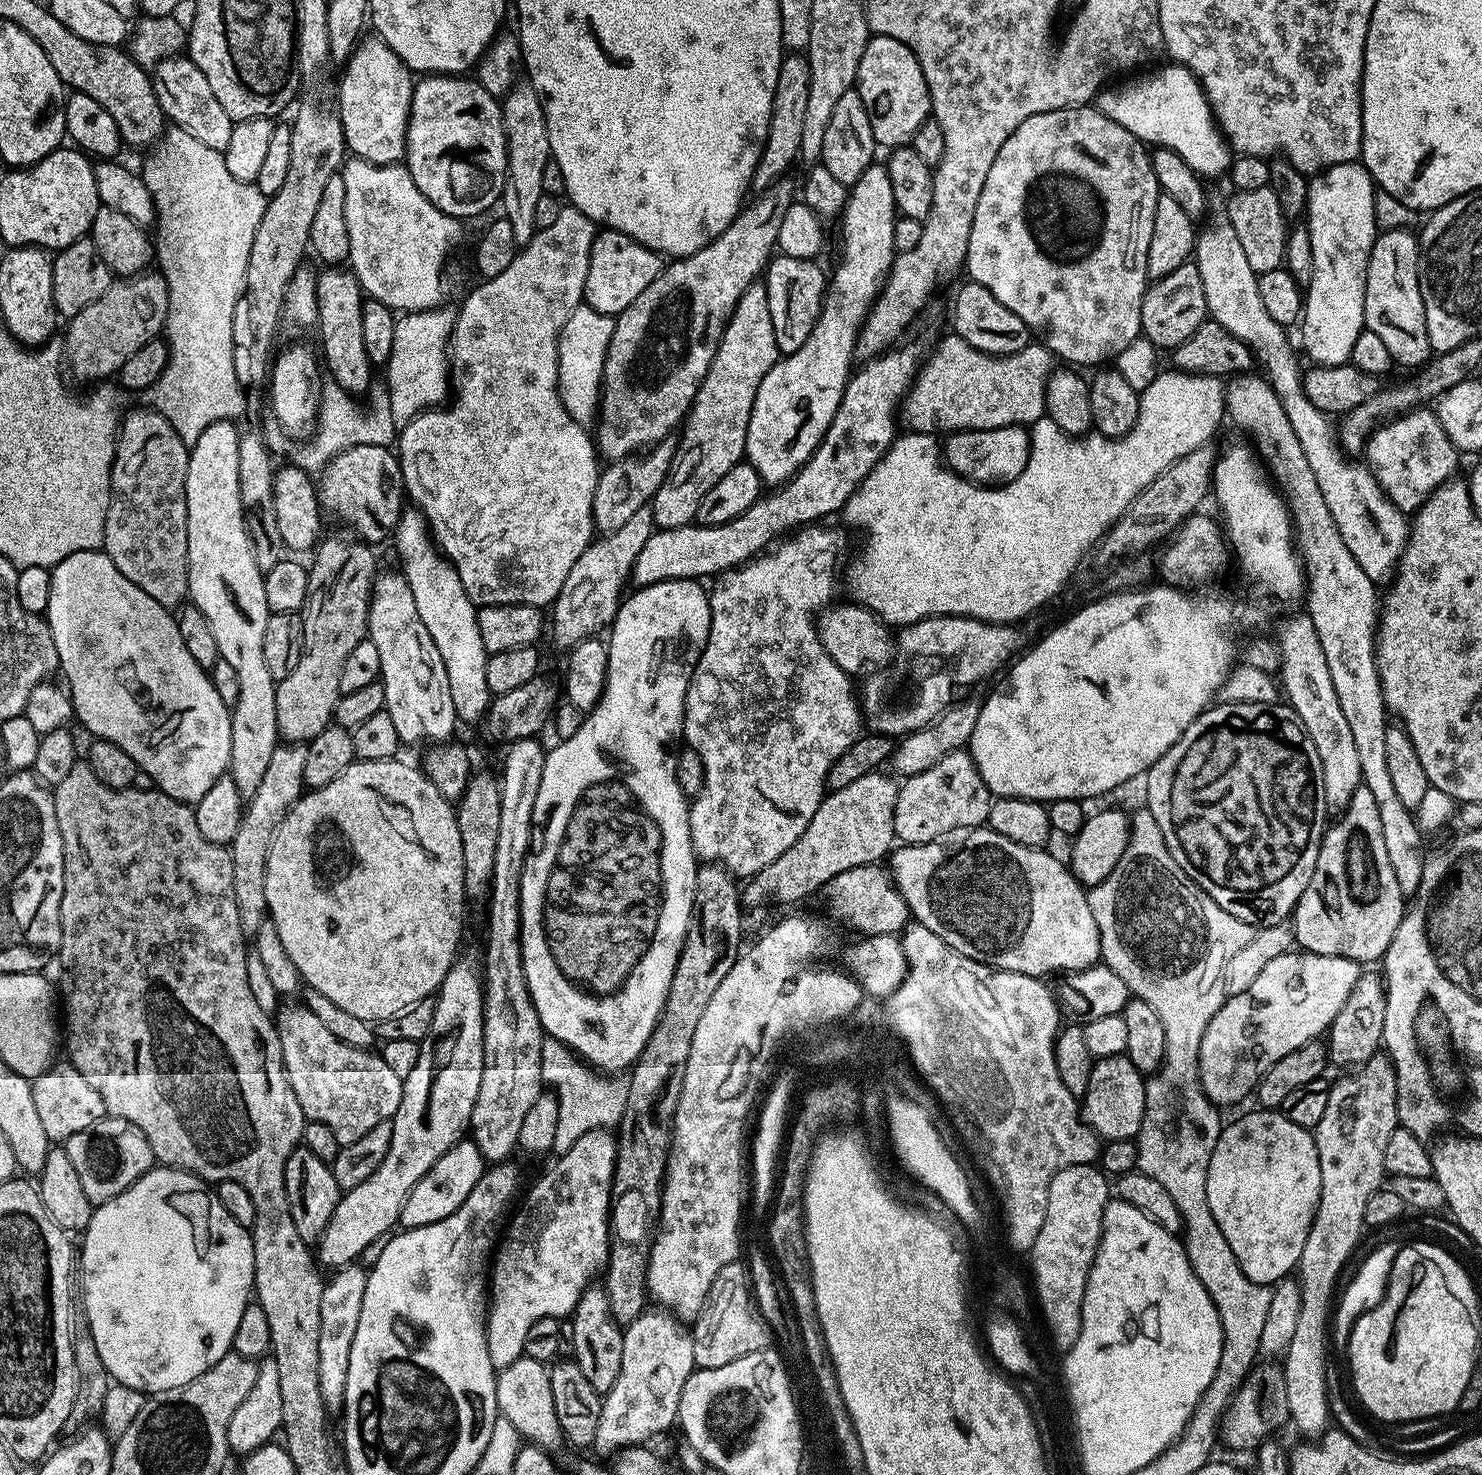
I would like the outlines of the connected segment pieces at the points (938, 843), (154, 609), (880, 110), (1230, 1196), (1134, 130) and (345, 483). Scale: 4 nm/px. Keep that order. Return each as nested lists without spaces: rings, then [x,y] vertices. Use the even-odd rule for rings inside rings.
[[[981,826],[950,830],[925,844],[904,844],[891,853],[891,860],[890,875],[908,906],[911,919],[917,924],[926,926],[926,930],[934,930],[934,934],[938,934],[938,938],[942,938],[942,942],[946,942],[946,946],[950,946],[953,952],[966,954],[966,958],[974,958],[1002,972],[1017,972],[1037,978],[1047,977],[1047,972],[1060,972],[1059,974],[1081,972],[1101,959],[1098,922],[1094,922],[1094,914],[1090,914],[1087,891],[1073,876],[1067,863],[1061,857],[1059,860],[1058,857],[1051,856],[1044,848],[1027,848],[1018,842],[1010,842],[1010,838],[1002,838],[1002,834],[998,834],[992,828]]]
[[[82,550],[78,554],[70,554],[51,569],[51,574],[50,602],[46,619],[50,626],[50,634],[54,634],[54,646],[58,650],[60,659],[59,671],[64,672],[65,678],[68,679],[66,688],[72,697],[75,719],[84,723],[85,730],[90,734],[89,737],[109,740],[122,746],[122,750],[126,750],[126,754],[134,758],[137,769],[150,774],[153,785],[159,791],[170,798],[181,800],[183,804],[195,805],[196,801],[202,798],[202,794],[206,794],[206,790],[210,790],[210,786],[214,786],[214,782],[218,782],[218,778],[229,771],[232,713],[222,702],[222,698],[218,698],[218,690],[214,690],[211,675],[205,668],[198,666],[198,662],[194,662],[194,657],[190,655],[190,650],[186,650],[186,642],[182,642],[177,617],[169,609],[154,602],[154,598],[150,598],[146,590],[134,586],[134,582],[130,582],[130,578],[126,578],[126,574],[122,574],[122,570],[114,566],[114,562],[103,550]]]
[[[869,35],[866,50],[862,50],[862,62],[858,62],[854,87],[862,98],[862,106],[866,106],[870,130],[874,130],[874,138],[881,149],[911,145],[918,126],[930,118],[932,99],[922,66],[918,66],[918,58],[914,53],[894,38]]]
[[[1257,1110],[1240,1116],[1223,1125],[1220,1137],[1214,1146],[1214,1154],[1210,1154],[1210,1166],[1206,1174],[1206,1202],[1210,1202],[1210,1214],[1214,1214],[1214,1222],[1218,1222],[1218,1230],[1222,1230],[1222,1238],[1226,1238],[1230,1250],[1234,1250],[1234,1258],[1238,1258],[1238,1266],[1242,1266],[1242,1274],[1259,1284],[1275,1285],[1277,1280],[1285,1279],[1288,1272],[1297,1267],[1302,1254],[1302,1246],[1306,1246],[1306,1234],[1310,1234],[1310,1226],[1316,1217],[1318,1202],[1322,1194],[1322,1170],[1318,1166],[1318,1150],[1315,1135],[1302,1126],[1294,1126],[1290,1118],[1286,1118],[1280,1110]]]
[[[1168,62],[1165,65],[1165,68],[1153,67],[1148,70],[1153,70],[1153,72],[1145,71],[1131,78],[1121,79],[1124,80],[1121,84],[1113,83],[1105,87],[1097,92],[1094,107],[1102,114],[1106,114],[1106,118],[1114,118],[1118,126],[1126,126],[1126,130],[1130,130],[1130,134],[1134,134],[1145,145],[1174,150],[1174,154],[1178,154],[1178,158],[1182,158],[1182,162],[1186,162],[1186,166],[1190,166],[1190,170],[1194,170],[1197,176],[1201,178],[1223,177],[1234,156],[1223,132],[1217,125],[1216,117],[1212,115],[1212,108],[1208,104],[1204,87],[1197,82],[1196,76],[1190,69],[1183,68],[1181,64],[1175,62]]]
[[[354,446],[336,455],[325,465],[318,491],[323,511],[339,515],[357,537],[372,546],[377,546],[395,533],[406,504],[400,460],[389,447]]]

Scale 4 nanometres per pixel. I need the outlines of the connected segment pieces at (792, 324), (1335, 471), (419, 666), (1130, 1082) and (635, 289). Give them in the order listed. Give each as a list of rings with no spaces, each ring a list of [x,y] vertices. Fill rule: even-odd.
[[[783,254],[773,255],[768,262],[766,283],[768,285],[768,301],[770,302],[770,318],[774,322],[774,342],[778,342],[778,350],[781,354],[798,350],[802,346],[802,342],[806,342],[806,338],[810,338],[820,317],[820,312],[824,308],[826,272],[823,272],[816,263],[815,259],[803,260],[797,256]]]
[[[1220,210],[1210,216],[1207,217],[1208,225],[1199,229],[1194,249],[1194,263],[1198,266],[1198,274],[1202,274],[1202,286],[1206,290],[1208,315],[1230,330],[1234,338],[1247,344],[1258,364],[1265,368],[1266,379],[1276,391],[1294,434],[1298,434],[1298,442],[1302,442],[1306,462],[1310,462],[1310,470],[1314,470],[1314,478],[1318,478],[1322,498],[1326,498],[1326,506],[1334,517],[1334,526],[1338,526],[1338,534],[1342,534],[1342,542],[1346,542],[1346,550],[1350,550],[1350,554],[1354,554],[1354,562],[1366,570],[1366,578],[1378,586],[1383,585],[1383,580],[1384,583],[1391,581],[1408,544],[1409,517],[1390,503],[1369,468],[1361,461],[1359,464],[1356,461],[1359,459],[1346,454],[1340,447],[1337,425],[1328,413],[1318,410],[1318,406],[1306,398],[1302,367],[1296,361],[1296,352],[1284,333],[1287,332],[1285,325],[1274,322],[1266,306],[1262,306],[1256,281],[1258,273],[1252,269],[1246,253],[1242,251],[1238,234],[1234,234],[1234,226],[1230,226],[1227,211]]]
[[[381,571],[376,581],[372,583],[367,639],[372,640],[374,646],[378,646],[379,681],[384,685],[384,711],[390,714],[394,722],[394,730],[398,730],[401,745],[440,746],[451,741],[452,731],[458,727],[458,721],[454,710],[454,698],[450,698],[450,681],[446,679],[446,666],[442,666],[442,654],[438,654],[438,646],[434,646],[434,638],[430,638],[426,625],[418,615],[414,594],[410,594],[410,586],[399,571]]]
[[[1127,1054],[1096,1060],[1090,1070],[1090,1086],[1086,1086],[1086,1094],[1082,1097],[1084,1123],[1091,1126],[1104,1142],[1139,1136],[1146,1106],[1145,1083],[1145,1077],[1136,1069],[1134,1062],[1130,1062]]]
[[[613,228],[597,231],[590,250],[590,270],[586,270],[586,286],[583,303],[613,318],[620,315],[654,278],[658,278],[662,267],[660,253],[642,246],[634,238]]]

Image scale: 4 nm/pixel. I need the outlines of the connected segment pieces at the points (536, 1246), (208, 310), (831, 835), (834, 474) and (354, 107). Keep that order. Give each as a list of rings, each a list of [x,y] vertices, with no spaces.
[[[608,1130],[584,1134],[570,1150],[559,1153],[555,1159],[556,1165],[529,1190],[524,1201],[519,1201],[490,1264],[490,1307],[486,1327],[490,1362],[498,1370],[524,1356],[526,1330],[530,1330],[534,1322],[571,1317],[582,1294],[595,1281],[592,1279],[596,1275],[597,1279],[608,1263],[616,1136]]]
[[[169,127],[164,135],[155,144],[151,145],[148,154],[148,161],[145,162],[144,168],[142,167],[142,175],[156,203],[155,227],[160,227],[156,232],[156,236],[154,232],[154,260],[157,265],[160,263],[158,271],[168,287],[168,313],[166,314],[163,330],[168,345],[168,365],[166,370],[162,370],[162,374],[150,389],[150,395],[152,395],[150,404],[155,411],[162,413],[172,423],[174,430],[182,438],[182,442],[191,446],[194,442],[198,442],[198,434],[202,434],[202,430],[206,430],[206,426],[210,426],[219,420],[235,421],[236,416],[240,416],[244,412],[246,392],[245,389],[241,388],[238,378],[234,374],[234,310],[238,306],[238,298],[245,289],[246,270],[248,269],[250,250],[254,246],[254,234],[262,222],[262,214],[266,210],[268,200],[258,191],[255,183],[239,180],[234,178],[234,174],[230,174],[230,170],[226,168],[222,152],[210,150],[210,146],[206,146],[206,142],[198,142],[198,138],[194,138],[194,134],[190,134],[181,128]]]
[[[885,772],[866,773],[844,789],[829,791],[818,810],[814,810],[810,826],[802,830],[802,838],[798,838],[782,858],[774,858],[766,870],[743,885],[743,903],[756,908],[773,896],[784,904],[792,904],[795,900],[814,895],[816,891],[817,895],[831,880],[838,878],[838,874],[854,870],[854,866],[880,864],[883,856],[885,859],[894,848],[894,806],[900,793],[900,784]]]
[[[903,344],[861,363],[849,375],[832,425],[826,430],[814,454],[785,484],[769,491],[772,492],[769,496],[768,493],[761,495],[754,506],[750,506],[750,510],[738,514],[738,518],[730,522],[693,522],[686,526],[653,531],[652,536],[646,538],[646,546],[642,546],[638,558],[634,558],[631,583],[649,588],[651,584],[663,580],[699,581],[704,578],[700,576],[715,577],[748,563],[777,538],[801,526],[815,525],[831,512],[839,513],[854,490],[858,490],[866,474],[870,474],[880,458],[888,453],[898,435],[898,409],[922,363],[922,352],[920,356],[914,345]]]
[[[375,34],[369,36],[369,40],[364,38],[357,43],[352,55],[343,65],[344,77],[338,80],[338,111],[344,142],[352,156],[360,156],[375,164],[398,164],[405,159],[408,151],[408,115],[412,105],[414,76],[398,58],[398,54],[386,46],[384,40]]]

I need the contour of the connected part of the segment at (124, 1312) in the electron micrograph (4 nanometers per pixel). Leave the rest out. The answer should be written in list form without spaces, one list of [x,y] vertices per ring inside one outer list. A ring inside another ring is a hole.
[[[154,1166],[138,1182],[134,1182],[122,1194],[115,1196],[110,1202],[93,1207],[90,1226],[82,1233],[84,1253],[79,1253],[78,1264],[84,1267],[84,1305],[86,1318],[90,1322],[90,1334],[94,1334],[94,1346],[98,1346],[98,1355],[106,1366],[109,1377],[115,1383],[132,1387],[145,1394],[155,1394],[174,1390],[174,1386],[186,1386],[186,1382],[194,1382],[214,1362],[218,1362],[227,1352],[233,1351],[232,1339],[243,1311],[250,1303],[254,1292],[254,1242],[249,1229],[242,1227],[230,1214],[226,1214],[226,1206],[217,1198],[215,1191],[199,1176],[184,1172],[181,1168]]]

